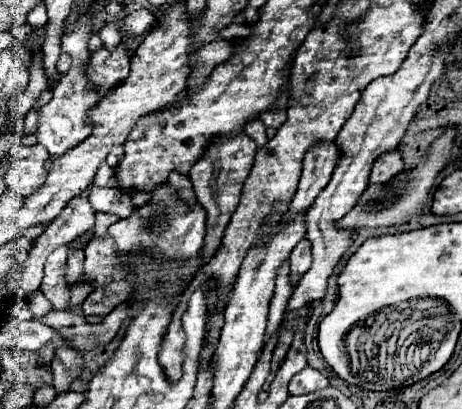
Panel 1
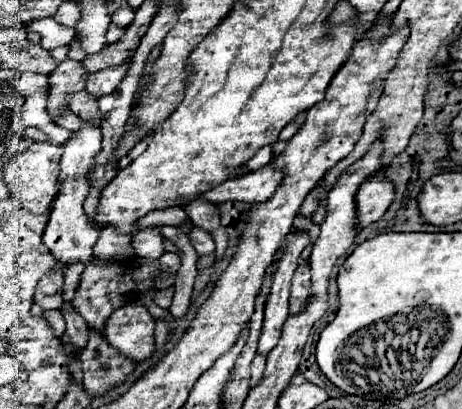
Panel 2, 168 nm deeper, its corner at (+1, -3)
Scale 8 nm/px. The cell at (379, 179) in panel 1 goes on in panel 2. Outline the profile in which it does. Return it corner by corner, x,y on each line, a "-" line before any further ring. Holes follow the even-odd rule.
373,174
367,178
357,192
357,222
359,228
365,228
377,222
395,198
395,186
389,178

